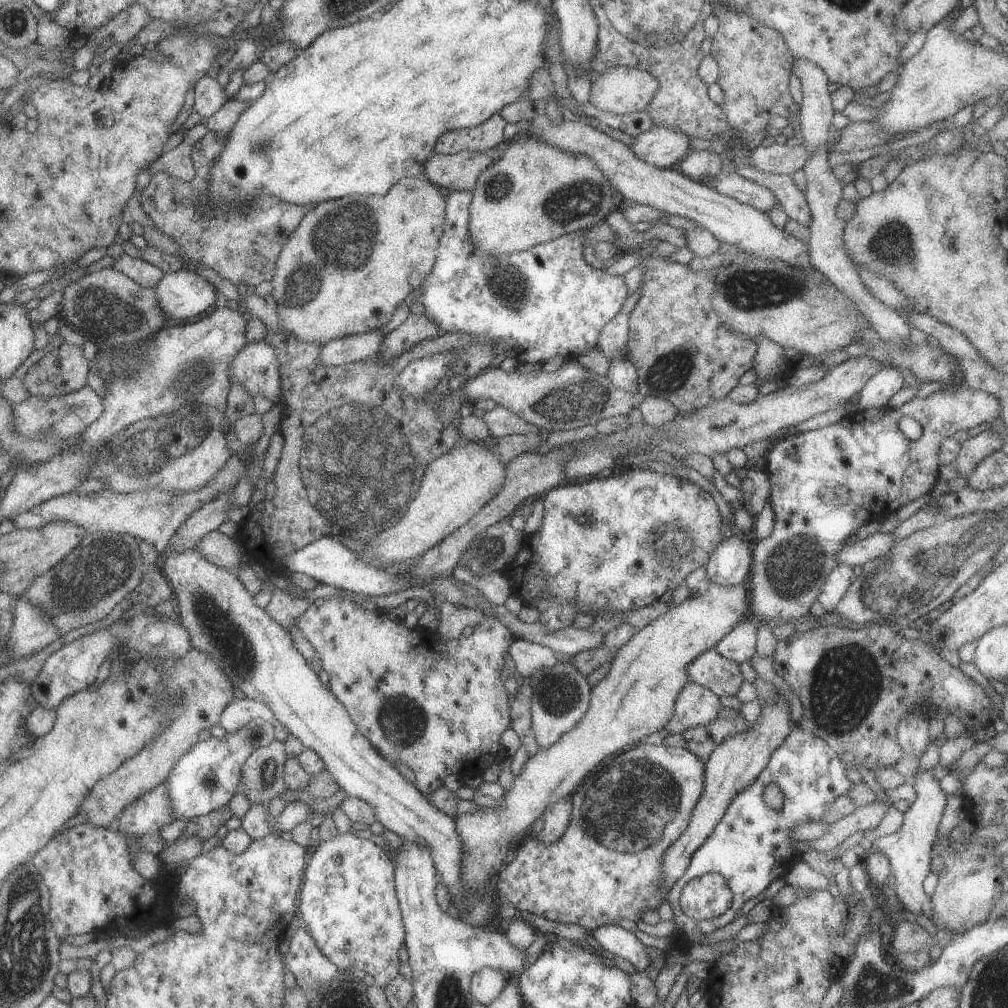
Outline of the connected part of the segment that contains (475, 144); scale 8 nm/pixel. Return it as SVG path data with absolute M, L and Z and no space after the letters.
M495 113L477 126L444 132L435 141L434 152L454 155L461 151L472 153L489 151L504 140L501 133L505 124L501 115Z

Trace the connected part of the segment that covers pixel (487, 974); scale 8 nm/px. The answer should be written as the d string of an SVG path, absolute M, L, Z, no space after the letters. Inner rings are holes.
M483 967L475 971L469 980L470 995L473 1000L476 1000L480 1005L486 1006L499 996L499 992L507 982L507 975L504 975L500 970Z

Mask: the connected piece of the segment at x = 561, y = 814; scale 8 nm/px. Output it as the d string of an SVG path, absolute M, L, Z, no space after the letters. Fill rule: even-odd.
M572 795L560 798L543 811L543 827L535 834L542 843L555 842L567 828L572 809Z

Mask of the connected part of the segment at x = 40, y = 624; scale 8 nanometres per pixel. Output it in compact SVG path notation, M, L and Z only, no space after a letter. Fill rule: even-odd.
M17 597L13 607L13 625L8 635L8 648L15 658L23 658L45 648L57 638L58 629L51 624L47 613L41 607Z

